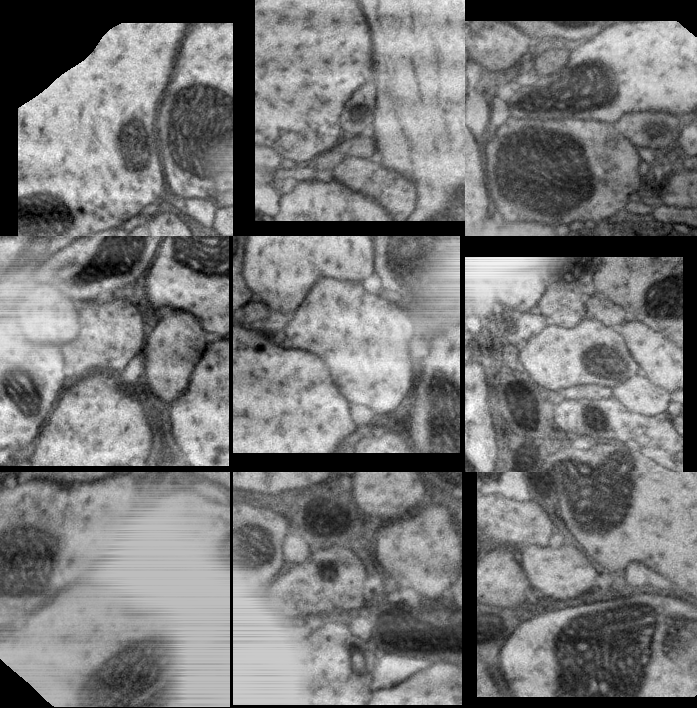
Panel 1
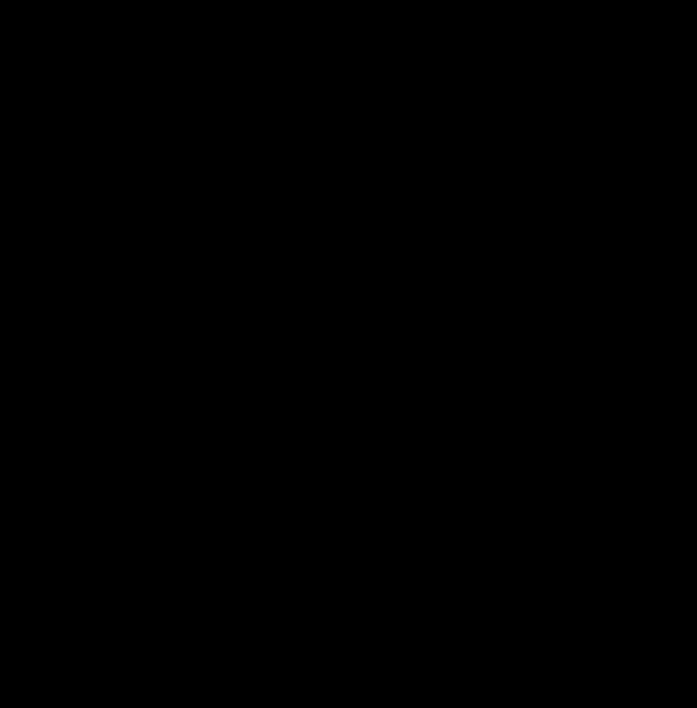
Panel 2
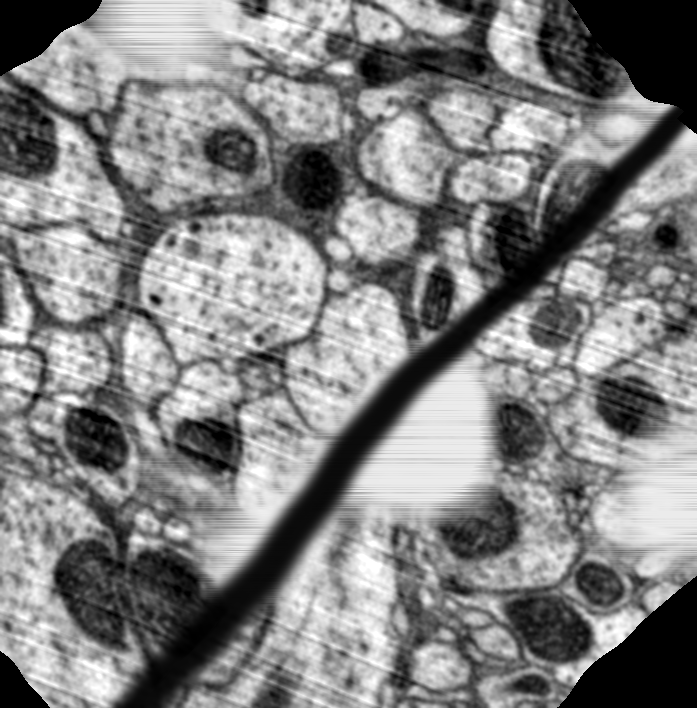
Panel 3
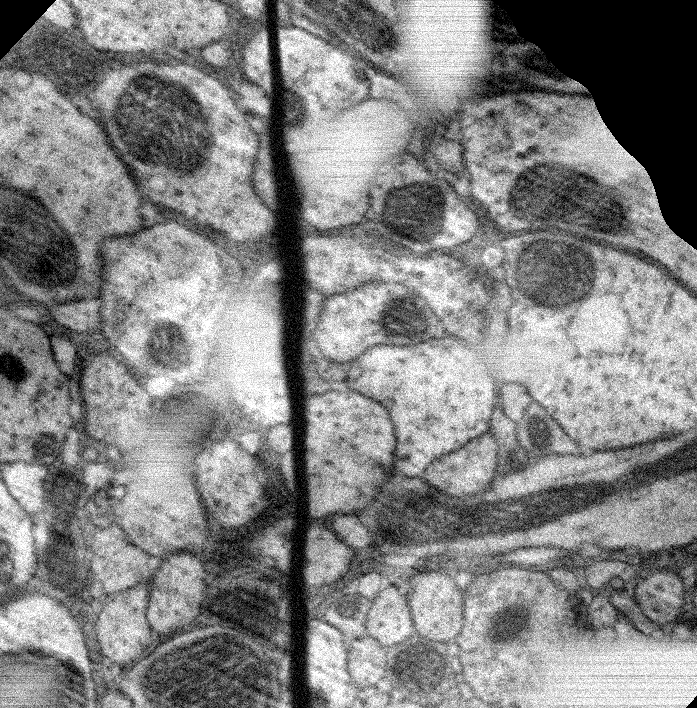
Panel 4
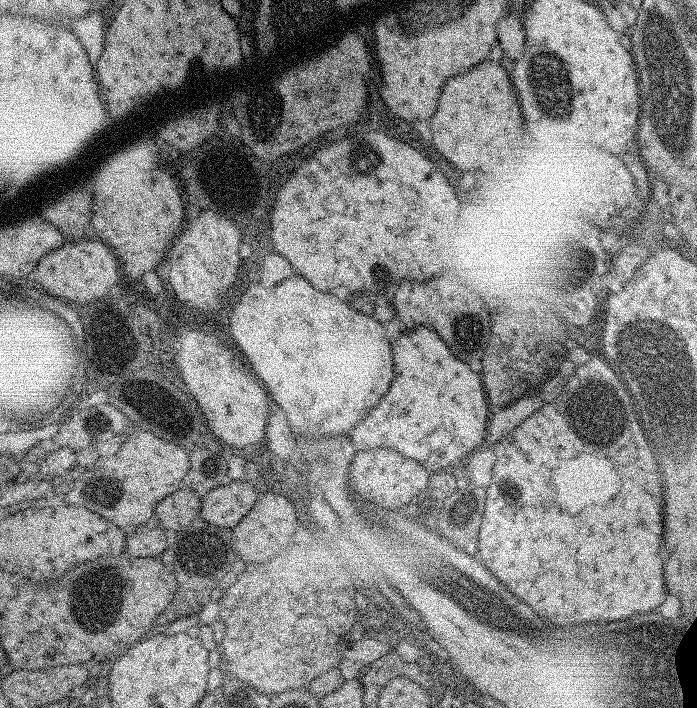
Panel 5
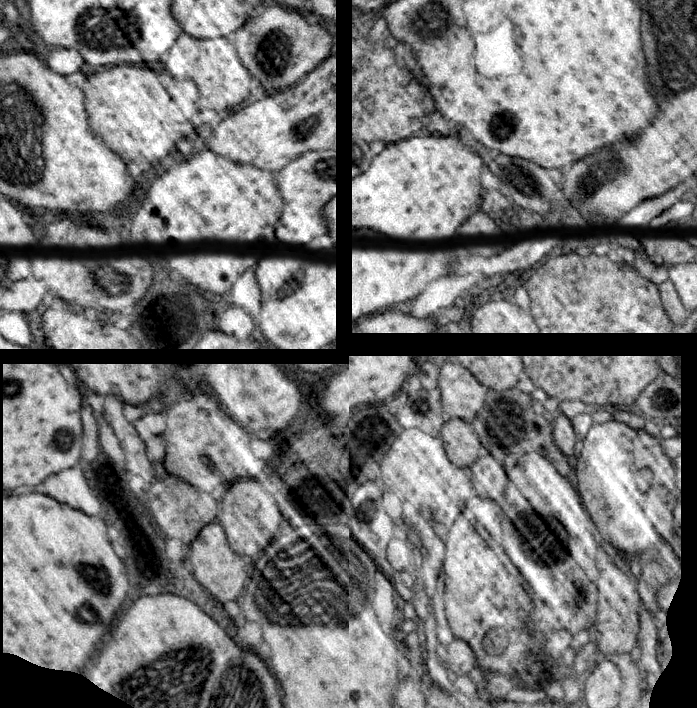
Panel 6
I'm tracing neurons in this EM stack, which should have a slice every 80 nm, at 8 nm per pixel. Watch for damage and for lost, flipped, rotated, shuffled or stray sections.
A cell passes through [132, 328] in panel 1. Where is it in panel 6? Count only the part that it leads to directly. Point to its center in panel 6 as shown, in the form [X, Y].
[215, 64]

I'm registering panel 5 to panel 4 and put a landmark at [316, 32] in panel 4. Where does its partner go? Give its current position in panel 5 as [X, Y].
[629, 57]

